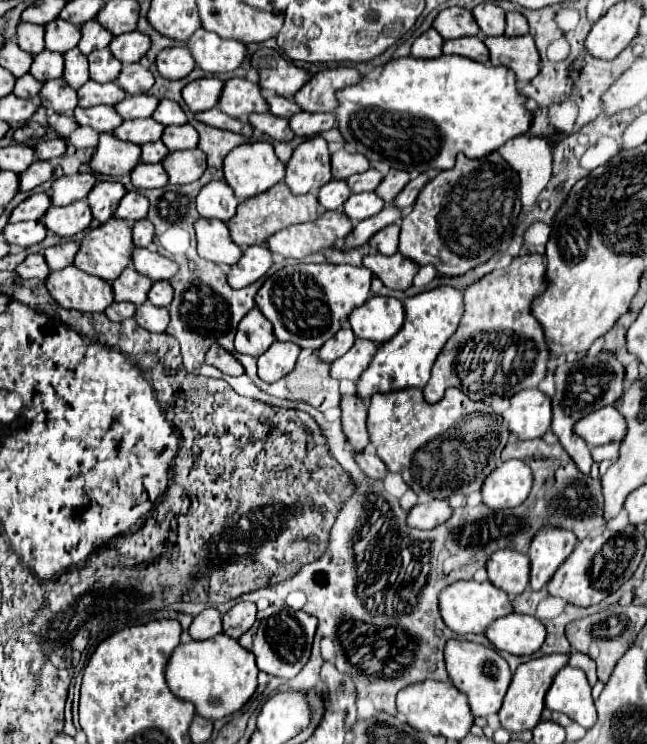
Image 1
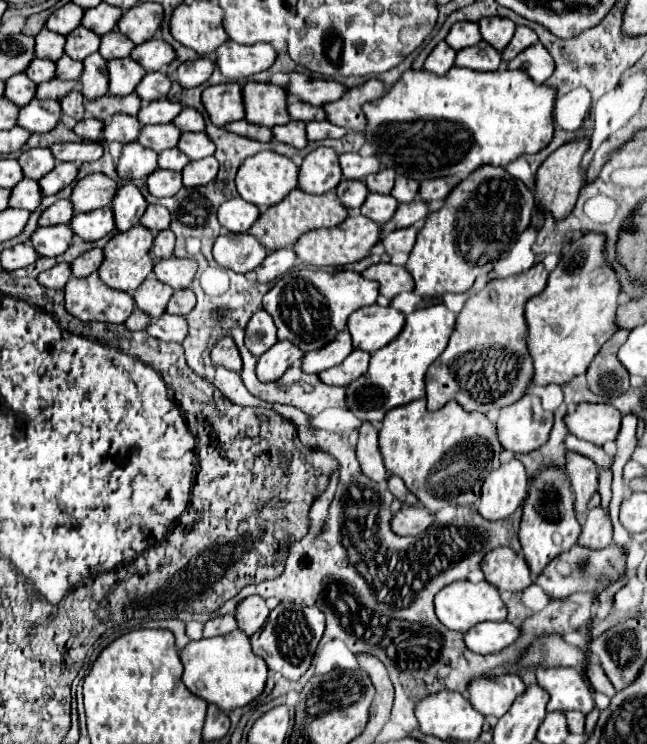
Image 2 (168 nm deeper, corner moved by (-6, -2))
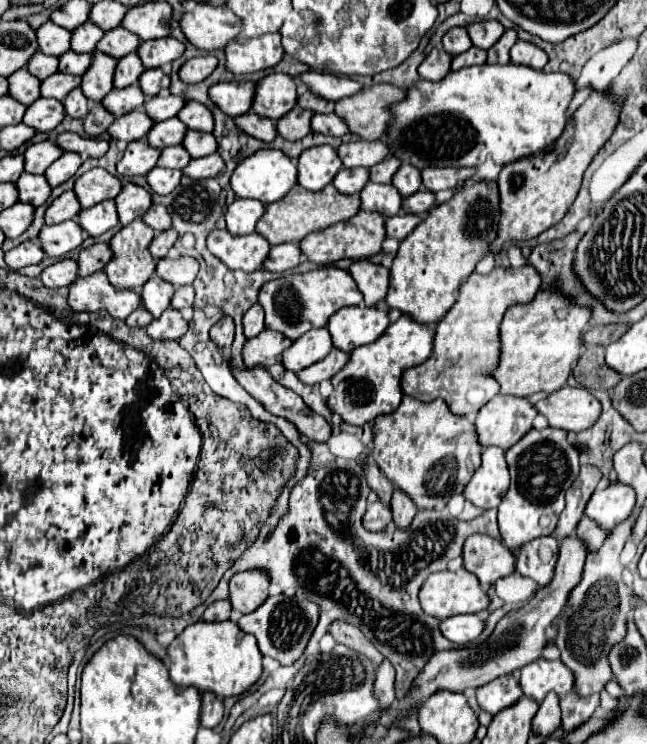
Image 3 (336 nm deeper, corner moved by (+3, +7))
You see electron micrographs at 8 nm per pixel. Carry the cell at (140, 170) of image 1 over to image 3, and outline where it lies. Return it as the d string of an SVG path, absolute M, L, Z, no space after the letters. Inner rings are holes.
M155 167L153 171L147 173L149 187L159 195L171 193L179 185L179 179L181 179L181 171L177 171L177 169L159 169L159 167Z

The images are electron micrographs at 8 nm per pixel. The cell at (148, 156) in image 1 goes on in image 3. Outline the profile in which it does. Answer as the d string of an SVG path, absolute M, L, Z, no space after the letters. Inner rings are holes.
M171 145L161 149L157 167L167 167L167 169L183 169L189 163L191 155L185 151L185 147L181 145Z

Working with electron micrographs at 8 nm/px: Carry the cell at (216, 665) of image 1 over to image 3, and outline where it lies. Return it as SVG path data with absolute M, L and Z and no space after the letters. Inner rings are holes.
M197 621L179 633L167 647L169 677L175 685L211 691L217 697L235 697L261 677L261 653L253 635L243 633L235 621Z

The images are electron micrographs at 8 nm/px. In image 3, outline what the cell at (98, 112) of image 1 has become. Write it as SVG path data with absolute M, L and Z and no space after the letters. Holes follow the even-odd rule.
M139 109L127 113L127 115L121 115L121 117L115 117L115 121L109 125L107 133L113 137L113 139L123 139L123 141L137 141L137 139L145 139L147 131L151 129L153 121Z

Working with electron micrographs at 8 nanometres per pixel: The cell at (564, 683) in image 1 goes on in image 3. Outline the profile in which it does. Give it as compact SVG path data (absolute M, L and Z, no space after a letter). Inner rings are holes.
M537 659L521 669L519 685L527 697L537 699L539 703L551 691L557 695L565 695L573 691L575 681L569 667L561 659L557 661Z

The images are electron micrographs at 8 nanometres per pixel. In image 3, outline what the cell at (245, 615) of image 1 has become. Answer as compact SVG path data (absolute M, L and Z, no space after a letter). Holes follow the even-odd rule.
M245 571L237 573L235 579L229 583L231 593L231 605L237 613L247 615L255 611L265 599L267 599L267 585L269 579L263 575L263 571Z

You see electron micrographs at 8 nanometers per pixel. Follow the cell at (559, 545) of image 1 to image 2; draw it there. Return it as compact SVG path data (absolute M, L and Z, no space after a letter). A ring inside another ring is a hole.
M540 468L536 476L528 484L528 492L522 506L522 518L518 528L518 540L522 546L522 554L532 570L532 574L540 574L544 566L564 550L570 550L580 534L580 524L574 514L574 496L570 488L570 480L566 472L558 468Z

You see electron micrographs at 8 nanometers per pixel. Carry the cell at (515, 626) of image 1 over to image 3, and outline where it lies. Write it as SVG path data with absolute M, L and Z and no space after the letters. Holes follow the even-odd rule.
M459 615L459 617L451 617L451 619L445 619L441 621L441 631L443 635L457 643L457 645L463 645L463 643L469 643L473 639L477 639L485 629L485 621L479 617L479 615Z

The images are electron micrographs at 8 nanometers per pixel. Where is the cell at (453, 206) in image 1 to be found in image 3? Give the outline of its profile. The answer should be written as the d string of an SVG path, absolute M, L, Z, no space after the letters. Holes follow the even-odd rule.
M475 181L473 185L463 185L447 203L435 205L429 209L429 217L419 223L399 245L399 251L391 265L391 287L385 297L389 307L399 309L401 313L413 315L419 323L435 323L439 321L449 307L455 303L455 293L463 285L463 281L475 271L475 265L489 253L489 245L497 239L499 229L499 187L497 183Z

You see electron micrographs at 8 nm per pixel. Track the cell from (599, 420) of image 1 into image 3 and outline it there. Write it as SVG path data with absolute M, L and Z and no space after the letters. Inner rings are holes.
M569 385L551 393L535 407L547 417L551 427L575 433L593 427L601 415L601 403L587 389L573 389Z

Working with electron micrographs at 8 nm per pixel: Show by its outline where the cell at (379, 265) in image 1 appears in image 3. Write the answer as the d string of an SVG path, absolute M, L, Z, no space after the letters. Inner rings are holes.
M359 259L349 267L351 277L355 279L359 291L365 297L365 303L377 305L381 299L385 299L389 283L391 283L391 273L383 265L371 263L369 259Z

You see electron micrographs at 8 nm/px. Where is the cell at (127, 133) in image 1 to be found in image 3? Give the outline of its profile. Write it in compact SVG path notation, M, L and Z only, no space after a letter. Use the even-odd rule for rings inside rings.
M171 117L165 121L153 123L151 131L147 133L147 143L157 149L163 149L169 145L179 145L183 141L185 131L187 131L187 127L177 117Z

